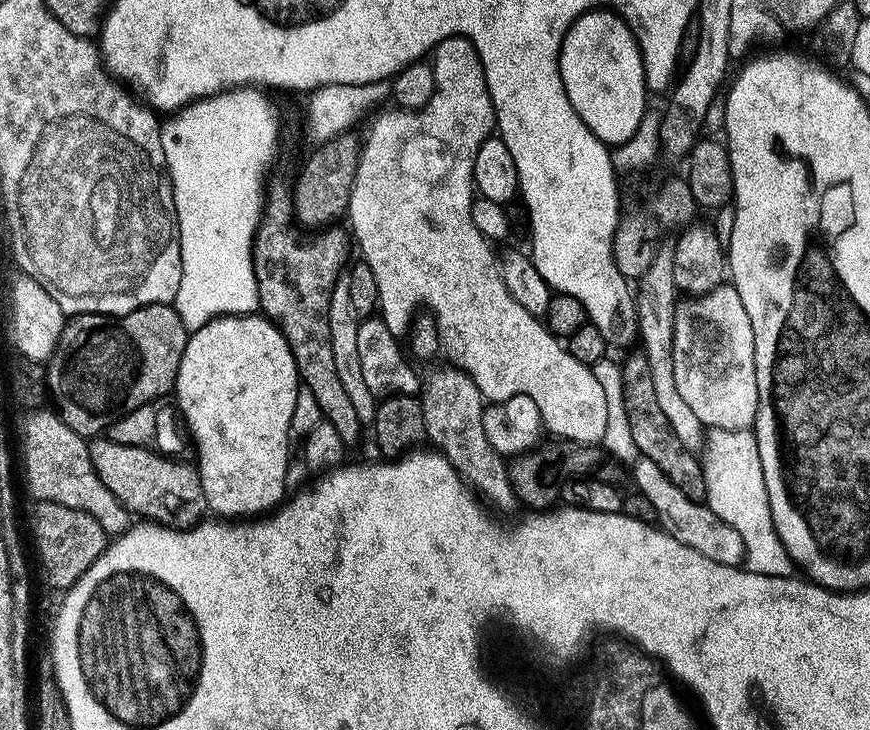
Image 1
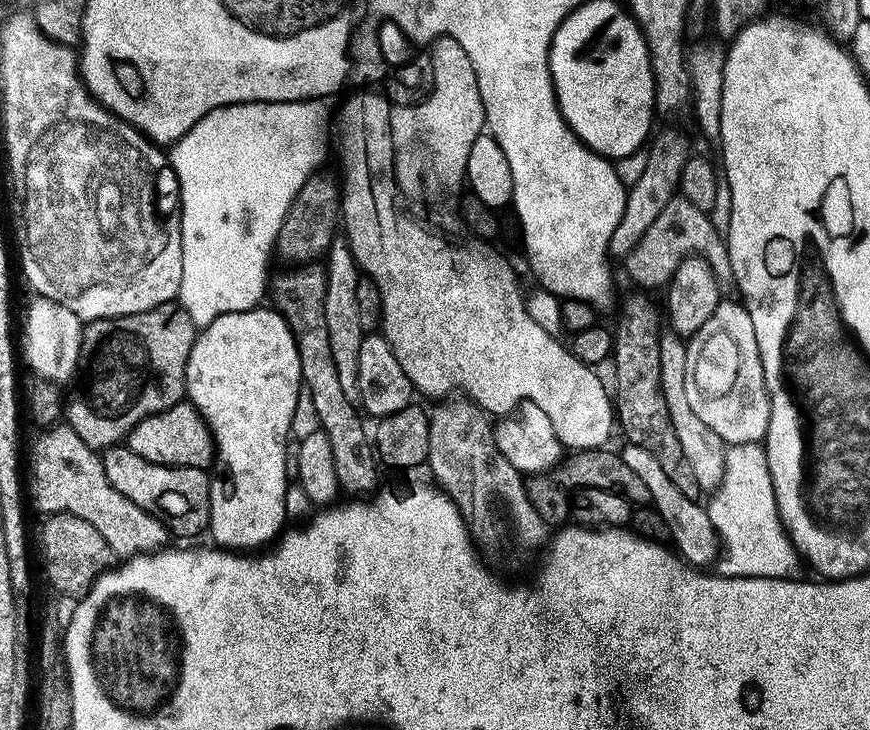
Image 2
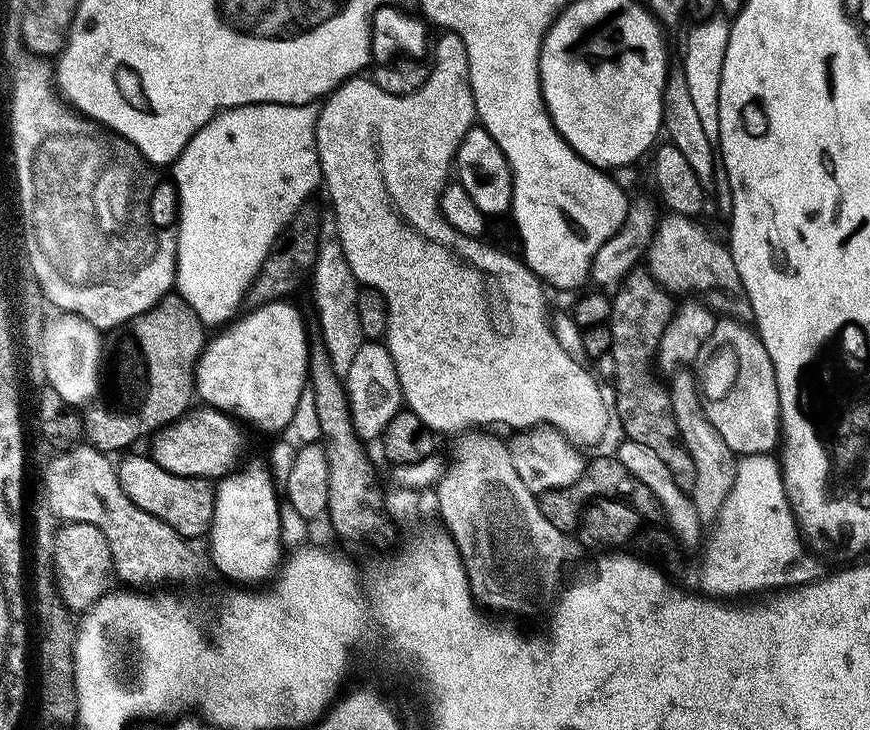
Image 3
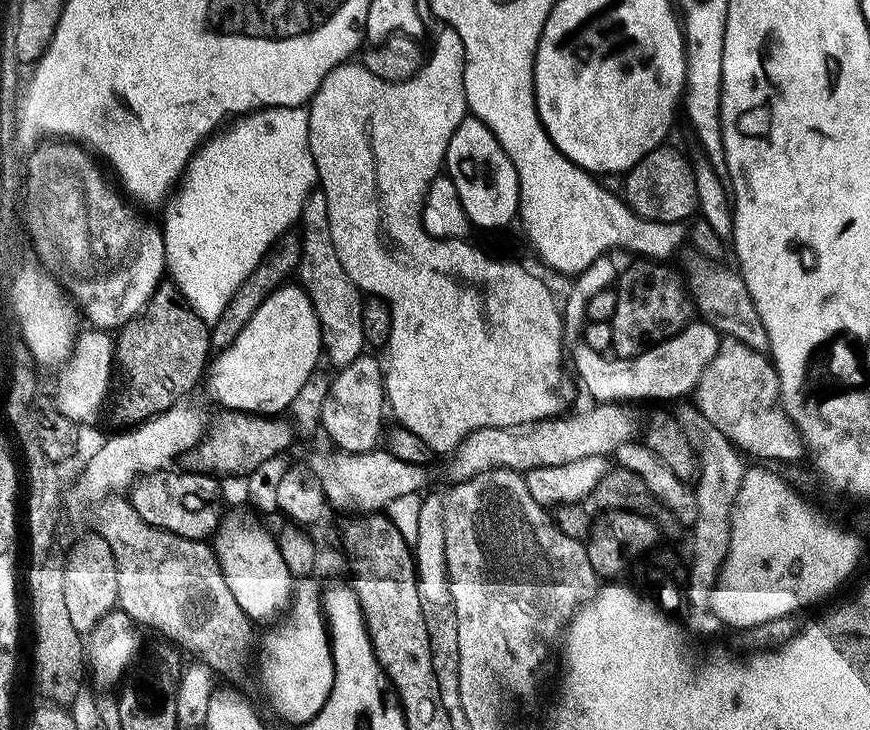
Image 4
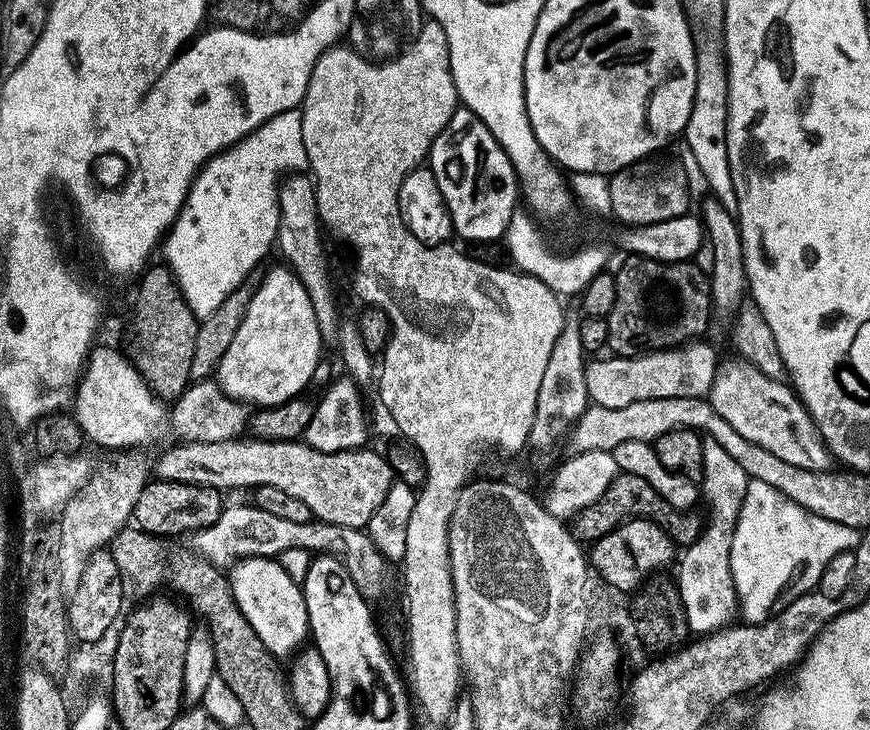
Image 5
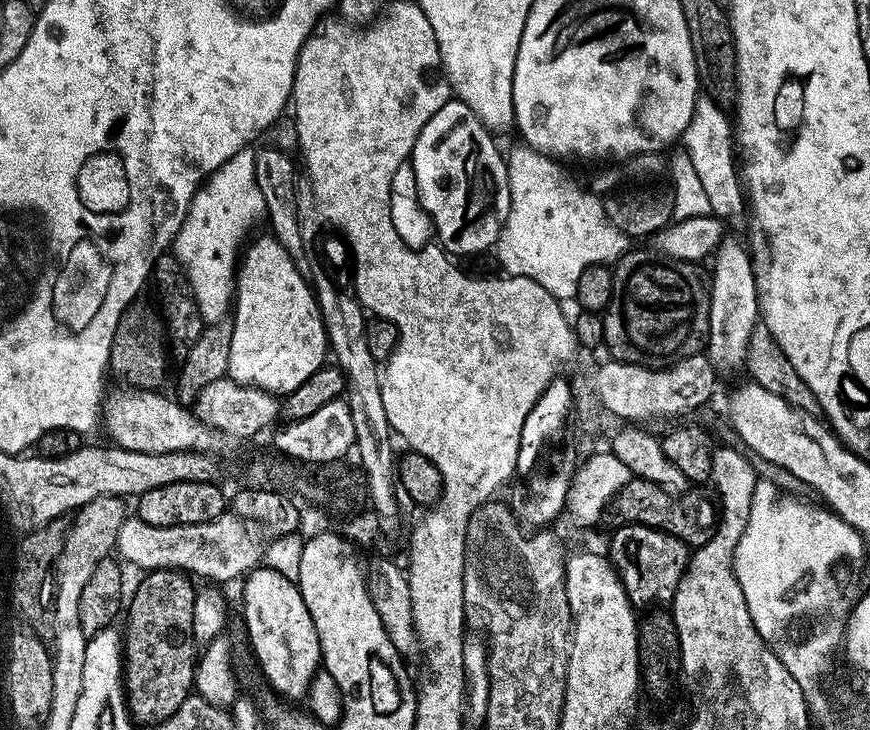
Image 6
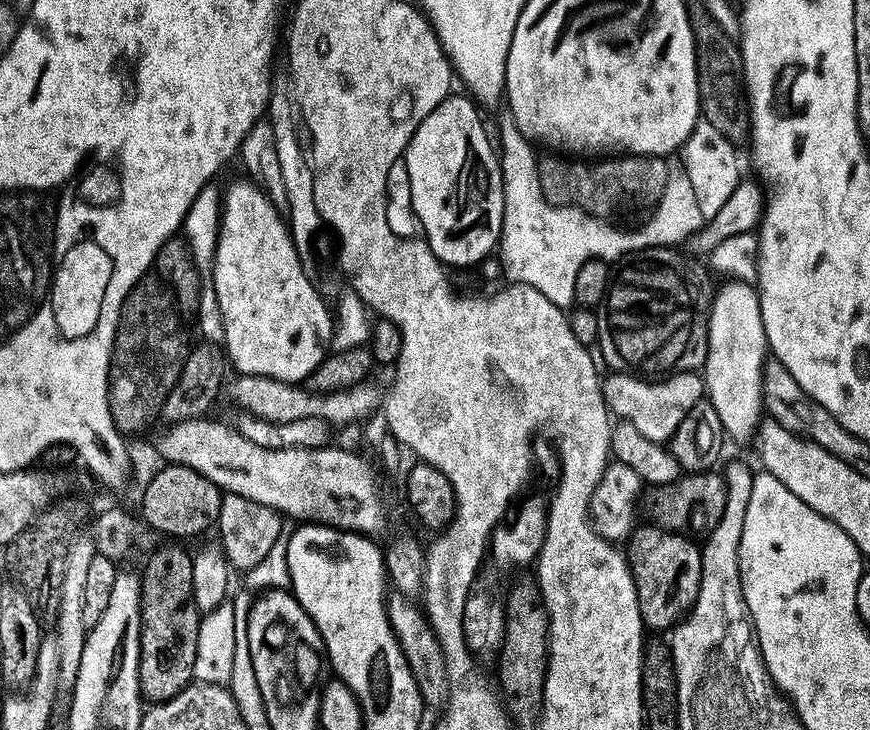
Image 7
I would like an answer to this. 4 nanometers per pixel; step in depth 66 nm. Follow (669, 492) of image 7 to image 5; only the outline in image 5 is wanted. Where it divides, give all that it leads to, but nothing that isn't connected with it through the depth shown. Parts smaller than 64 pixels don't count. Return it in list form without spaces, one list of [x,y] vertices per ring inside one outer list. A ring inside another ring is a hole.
[[[620,472],[593,505],[586,506],[572,517],[570,531],[581,542],[595,542],[606,534],[610,534],[610,530],[614,530],[627,519],[649,520],[667,534],[673,545],[687,546],[699,538],[700,532],[704,528],[704,520],[692,515],[696,514],[685,514],[681,509],[670,506],[670,502],[666,502],[666,498],[662,498],[658,494],[658,490],[654,490],[654,486],[650,486],[650,482],[646,482],[646,478],[642,478],[638,474]]]

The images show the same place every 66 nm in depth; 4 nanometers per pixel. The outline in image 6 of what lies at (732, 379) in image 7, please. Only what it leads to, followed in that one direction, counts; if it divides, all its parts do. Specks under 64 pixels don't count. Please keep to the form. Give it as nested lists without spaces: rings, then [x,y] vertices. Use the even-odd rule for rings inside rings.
[[[721,239],[714,253],[716,265],[712,268],[712,293],[706,296],[706,355],[713,366],[744,364],[750,334],[758,322],[760,311],[749,249],[743,243],[740,245],[738,241],[728,239]]]

